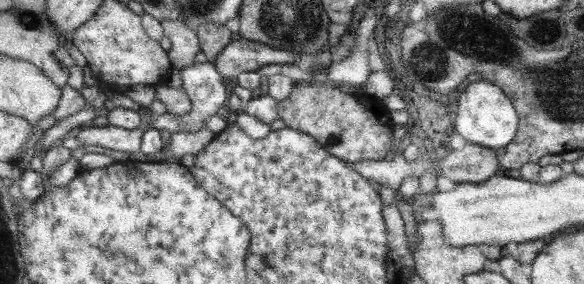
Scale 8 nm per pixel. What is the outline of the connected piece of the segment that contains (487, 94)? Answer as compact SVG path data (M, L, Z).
M478 81L468 85L466 91L460 95L460 109L453 123L453 129L458 131L467 142L490 149L505 148L517 136L519 127L520 115L512 99L504 95L500 87L488 81Z

